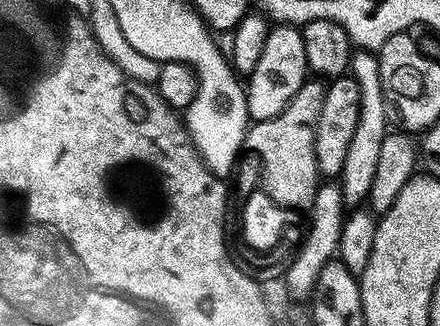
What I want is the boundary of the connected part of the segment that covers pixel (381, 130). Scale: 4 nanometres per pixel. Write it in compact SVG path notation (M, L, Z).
M353 50L350 60L350 78L358 85L360 94L358 127L354 129L354 137L350 137L350 149L346 149L346 161L338 176L338 186L344 198L345 208L356 209L368 199L371 191L383 139L390 131L390 108L382 89L380 61L373 52Z

